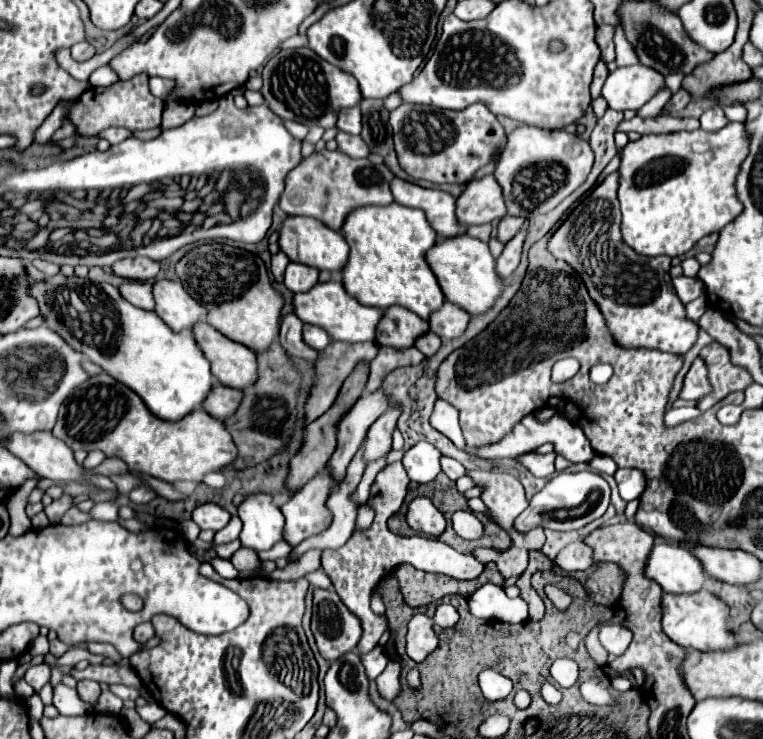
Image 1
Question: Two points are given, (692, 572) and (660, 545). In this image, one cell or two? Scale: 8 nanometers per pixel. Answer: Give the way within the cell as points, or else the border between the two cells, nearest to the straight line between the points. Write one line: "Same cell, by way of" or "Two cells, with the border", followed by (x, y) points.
Same cell, by way of (678, 561)

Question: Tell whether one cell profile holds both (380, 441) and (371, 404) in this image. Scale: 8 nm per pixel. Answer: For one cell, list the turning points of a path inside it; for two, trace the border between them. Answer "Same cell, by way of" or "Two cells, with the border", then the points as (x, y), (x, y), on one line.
Two cells, with the border (365, 444), (369, 428), (373, 425), (373, 422), (376, 422), (379, 419), (379, 416), (381, 416), (383, 412), (386, 412), (390, 408), (390, 405)

